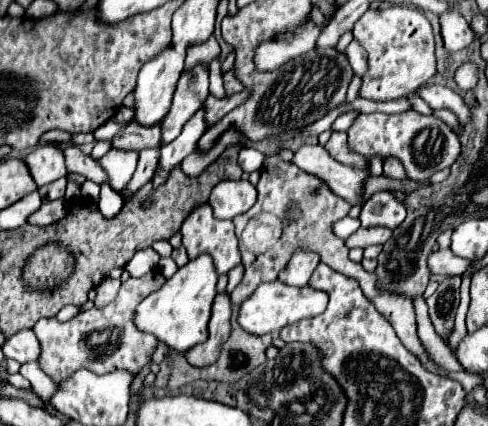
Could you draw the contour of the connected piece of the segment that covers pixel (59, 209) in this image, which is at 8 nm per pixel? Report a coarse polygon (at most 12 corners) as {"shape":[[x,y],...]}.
{"shape":[[65,200],[45,202],[29,216],[33,226],[49,226],[67,216]]}

